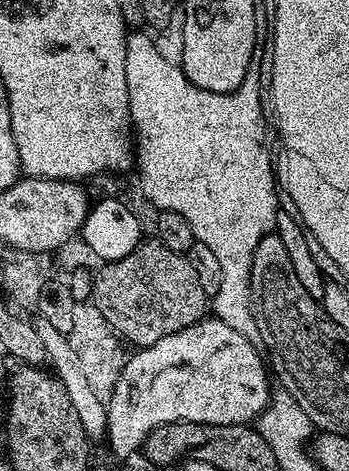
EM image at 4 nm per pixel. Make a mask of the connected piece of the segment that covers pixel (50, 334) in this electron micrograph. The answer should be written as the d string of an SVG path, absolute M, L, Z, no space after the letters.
M83 295L76 296L73 303L73 328L68 335L55 329L45 318L36 316L32 323L37 337L45 347L50 368L66 389L74 412L85 429L88 442L102 442L107 434L108 405L112 400L112 390L116 387L127 360L122 340L108 326L94 300Z

